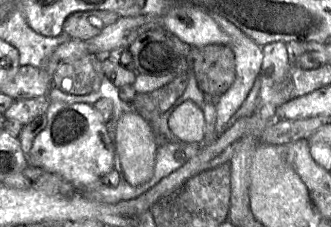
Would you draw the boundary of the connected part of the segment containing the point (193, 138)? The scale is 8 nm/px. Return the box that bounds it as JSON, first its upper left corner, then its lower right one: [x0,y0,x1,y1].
[168,102,205,144]

